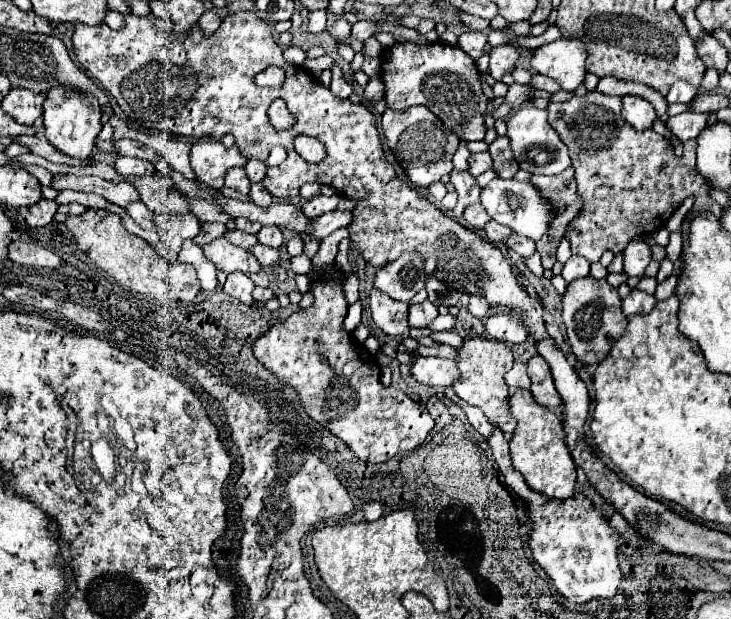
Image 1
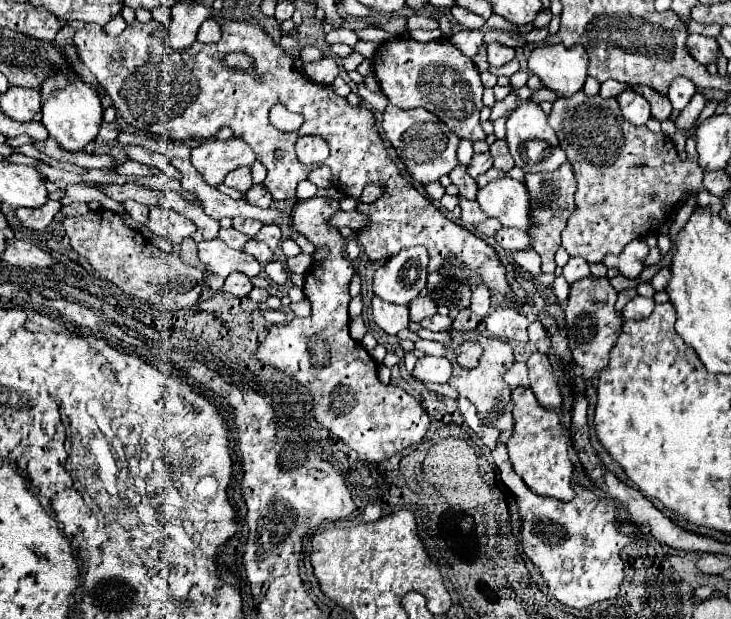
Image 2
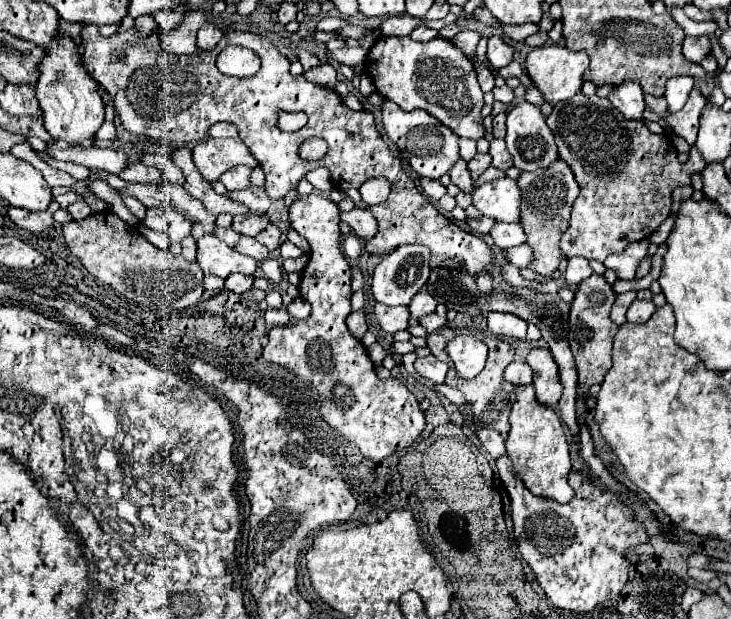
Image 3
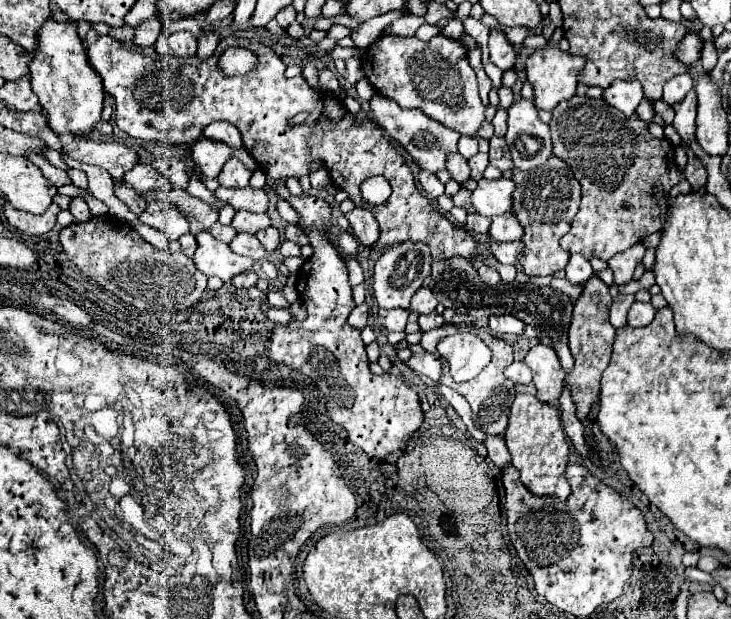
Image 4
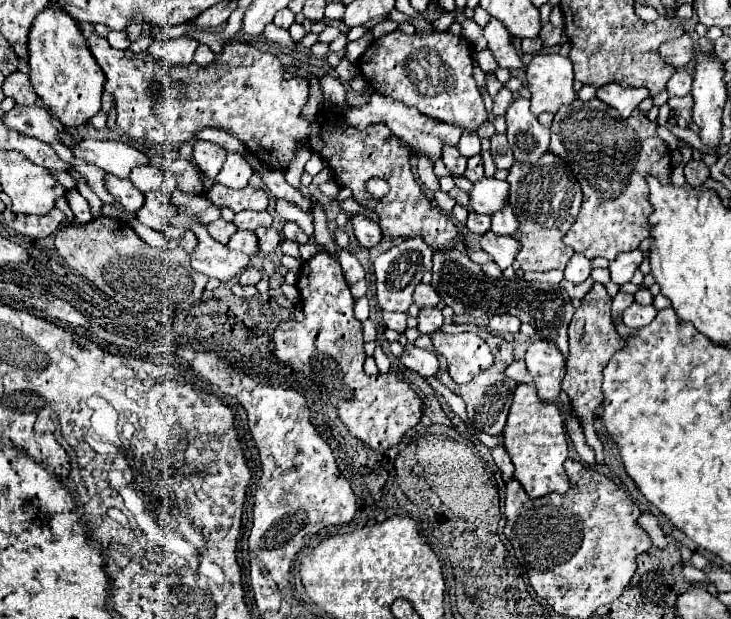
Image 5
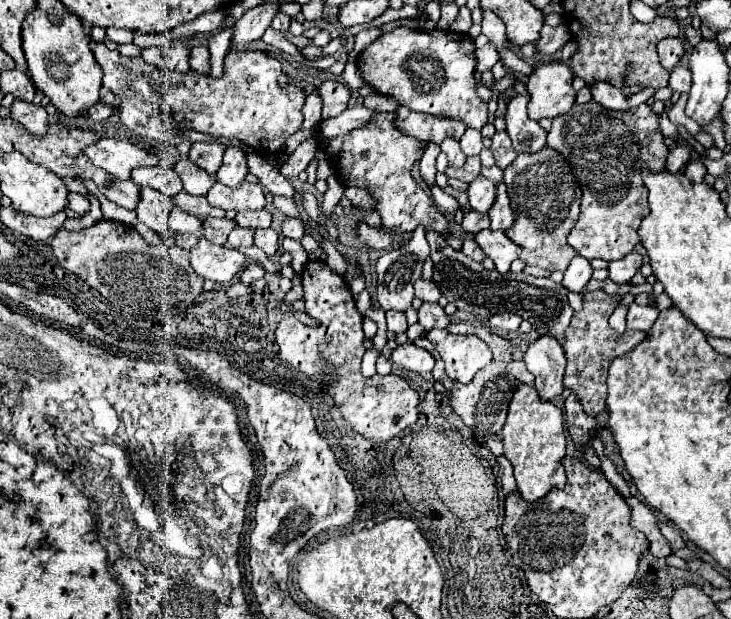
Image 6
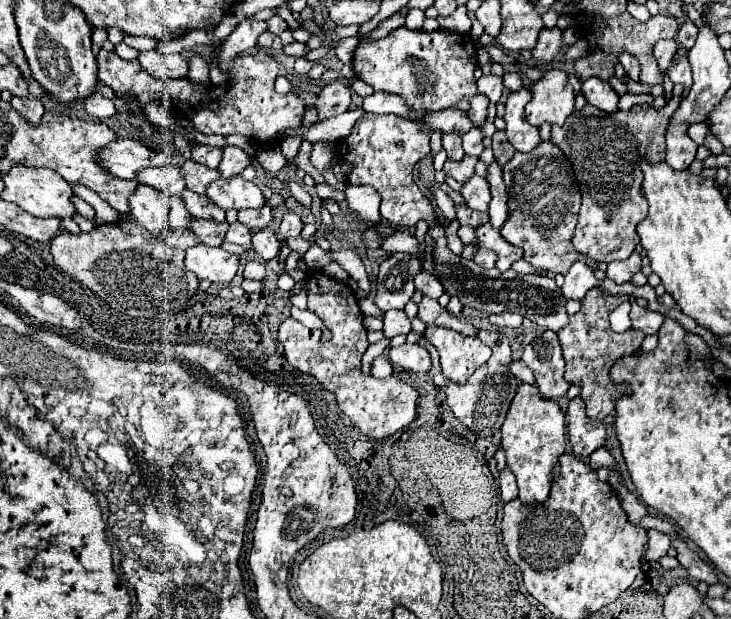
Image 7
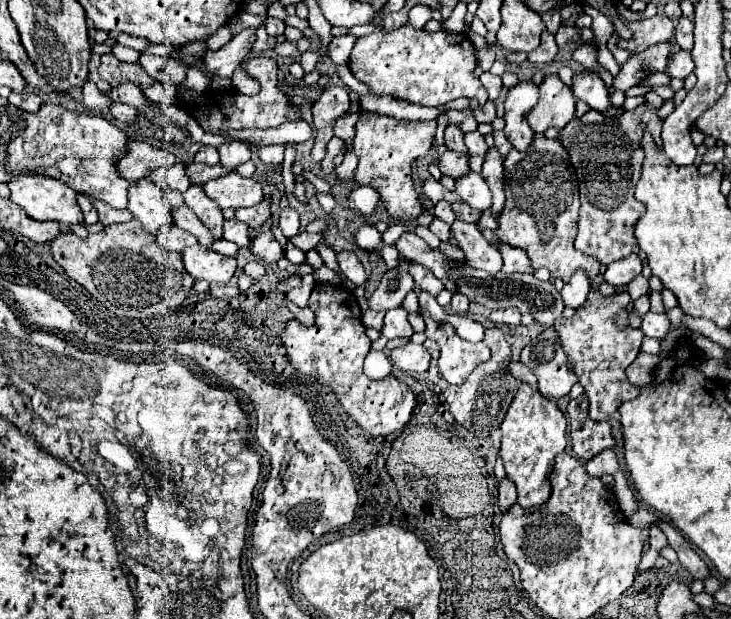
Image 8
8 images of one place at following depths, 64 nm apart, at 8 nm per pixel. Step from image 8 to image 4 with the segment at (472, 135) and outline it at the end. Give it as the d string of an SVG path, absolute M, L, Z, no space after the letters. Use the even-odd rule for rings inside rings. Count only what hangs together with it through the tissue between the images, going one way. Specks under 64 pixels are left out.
M462 136L458 142L458 152L464 154L464 158L472 158L478 152L478 138Z

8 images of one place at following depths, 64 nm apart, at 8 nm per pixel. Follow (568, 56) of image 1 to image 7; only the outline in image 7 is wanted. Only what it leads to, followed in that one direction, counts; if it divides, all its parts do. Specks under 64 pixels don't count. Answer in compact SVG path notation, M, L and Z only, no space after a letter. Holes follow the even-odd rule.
M548 70L542 74L540 82L532 84L532 102L526 106L526 120L540 128L544 122L548 124L564 124L566 118L574 112L574 90L568 84L564 70Z

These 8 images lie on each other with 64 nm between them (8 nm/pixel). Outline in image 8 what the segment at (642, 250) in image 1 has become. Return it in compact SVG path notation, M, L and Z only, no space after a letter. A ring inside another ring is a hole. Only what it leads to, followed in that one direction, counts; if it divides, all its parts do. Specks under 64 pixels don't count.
M630 254L628 258L622 258L622 260L608 264L608 268L604 272L604 282L612 284L612 286L626 286L640 272L642 272L642 262L640 262L638 254Z

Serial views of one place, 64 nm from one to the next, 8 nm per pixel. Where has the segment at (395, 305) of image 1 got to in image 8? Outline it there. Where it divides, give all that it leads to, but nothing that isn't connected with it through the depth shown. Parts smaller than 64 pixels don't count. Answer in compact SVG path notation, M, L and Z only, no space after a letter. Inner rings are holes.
M402 306L386 312L382 334L386 338L410 338L414 334L414 330L408 322L408 312Z

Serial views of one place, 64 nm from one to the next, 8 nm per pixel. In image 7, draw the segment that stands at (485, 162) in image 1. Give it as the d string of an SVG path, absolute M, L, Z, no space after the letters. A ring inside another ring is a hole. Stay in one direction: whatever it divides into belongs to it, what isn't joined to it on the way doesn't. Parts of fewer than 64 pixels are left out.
M464 156L460 162L454 162L454 160L446 160L444 162L444 174L446 176L452 176L454 180L458 182L466 182L472 174L474 174L474 166L476 166L478 158L476 156Z

